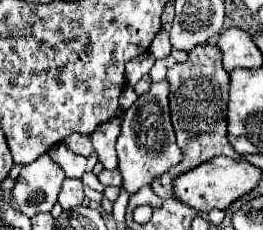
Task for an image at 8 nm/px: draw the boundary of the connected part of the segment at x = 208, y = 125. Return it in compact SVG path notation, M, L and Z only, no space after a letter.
M199 45L189 53L185 63L177 63L167 71L165 81L171 87L169 95L169 109L171 109L171 123L183 151L183 161L171 167L165 175L161 175L151 189L159 197L175 197L173 193L173 179L199 167L201 163L217 157L227 155L231 159L241 159L241 155L231 147L227 141L227 91L229 91L229 73L221 65L221 51L215 45Z

